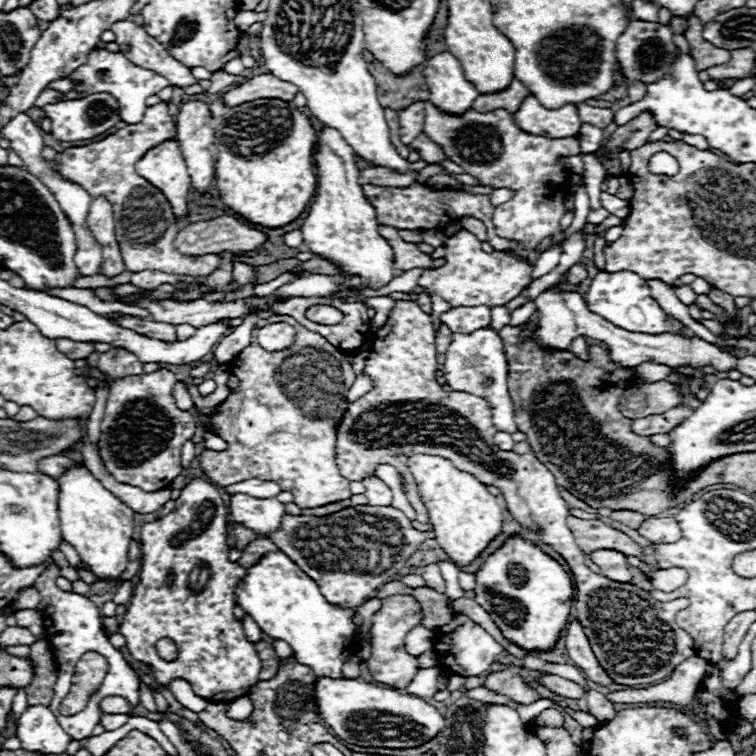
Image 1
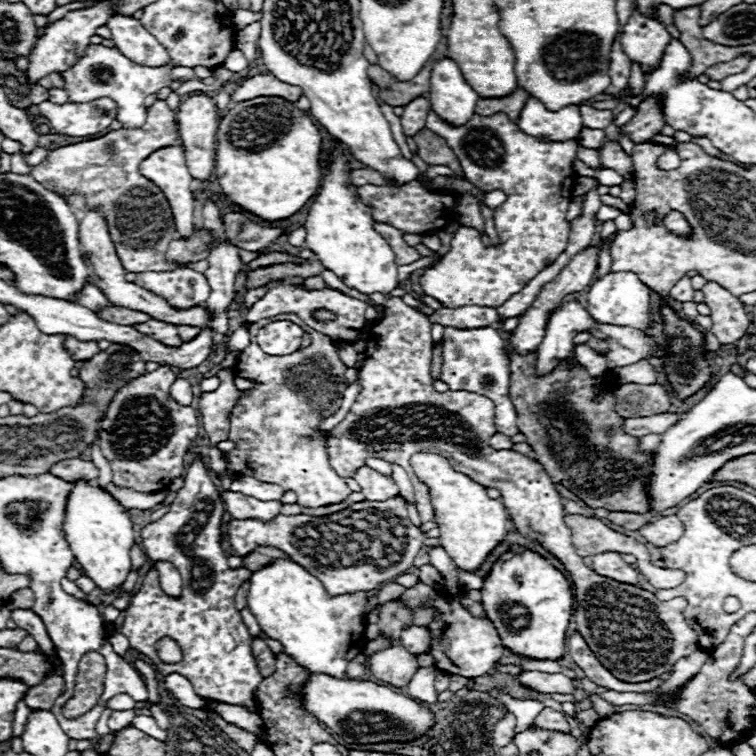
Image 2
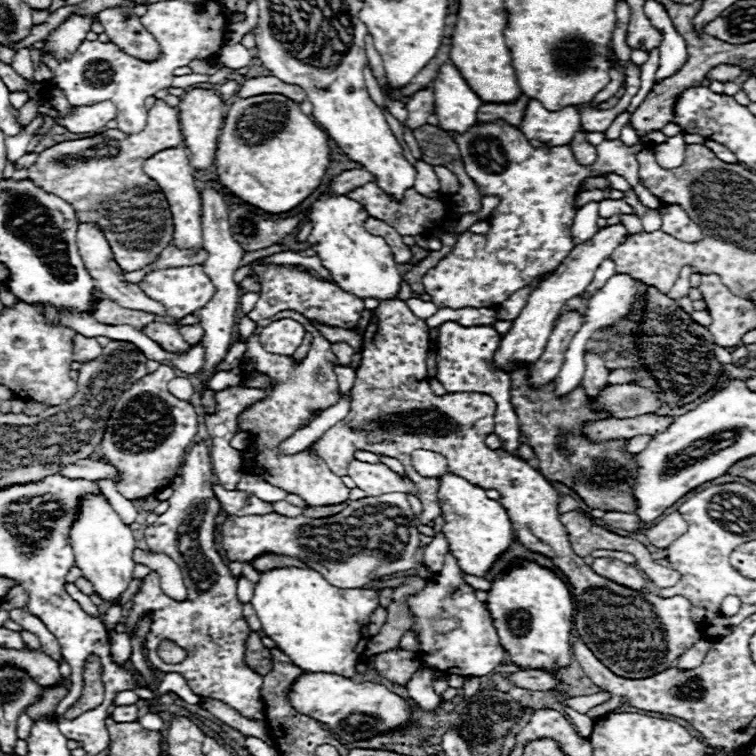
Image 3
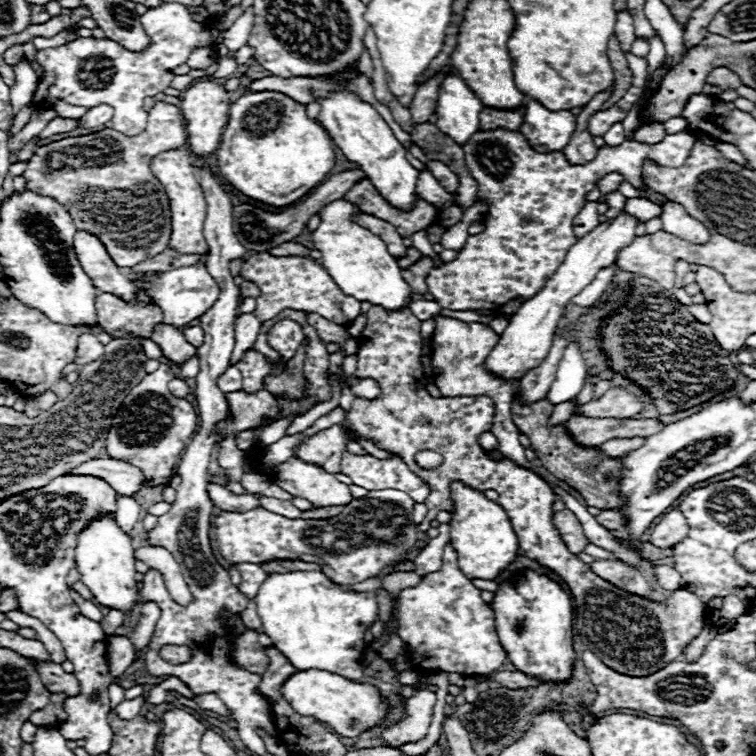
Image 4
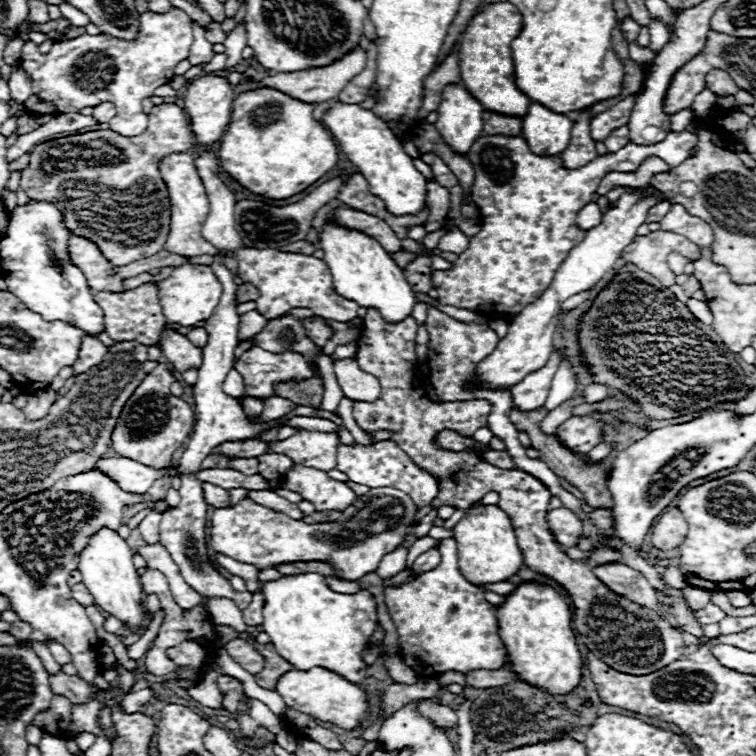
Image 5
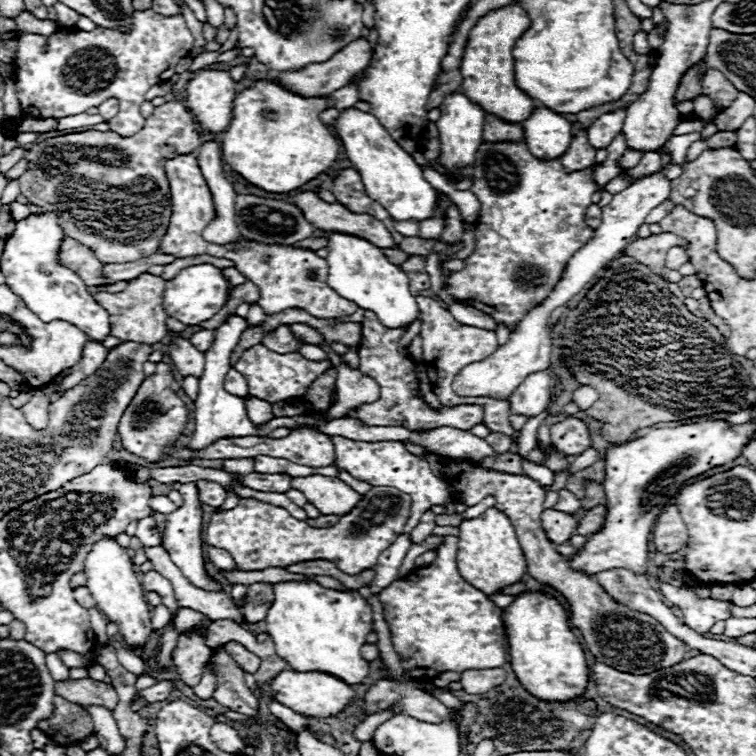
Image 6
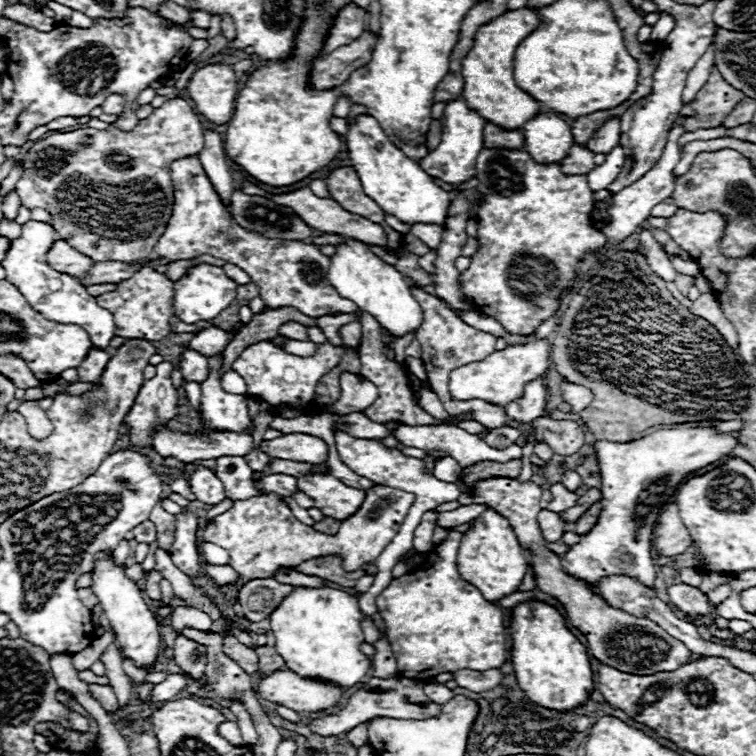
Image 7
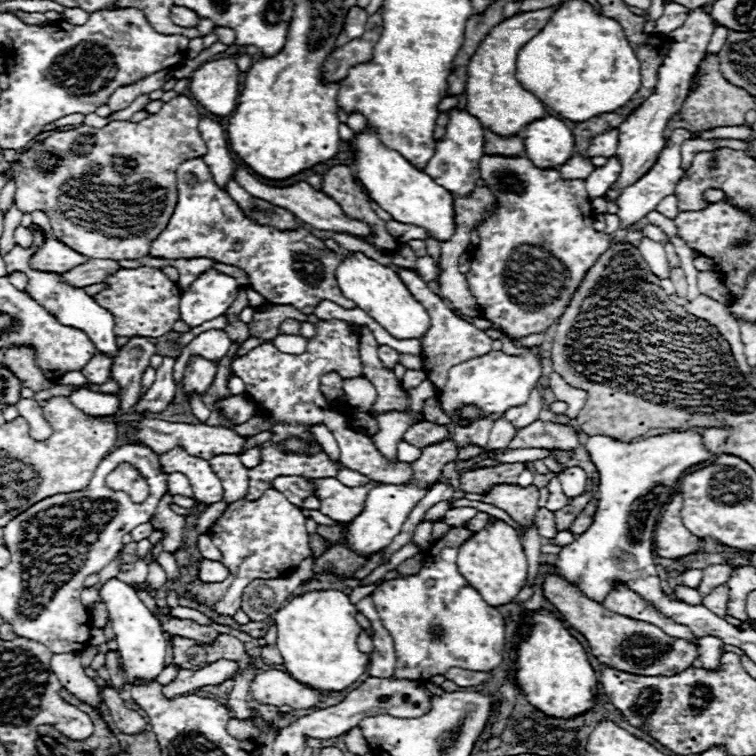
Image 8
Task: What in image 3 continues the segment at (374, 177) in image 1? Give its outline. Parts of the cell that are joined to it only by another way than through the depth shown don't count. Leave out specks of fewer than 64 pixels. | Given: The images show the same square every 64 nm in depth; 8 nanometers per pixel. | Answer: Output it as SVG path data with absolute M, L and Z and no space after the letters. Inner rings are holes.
M364 168L346 170L346 172L338 174L338 176L334 176L330 180L330 184L326 186L326 190L330 190L334 196L340 196L340 194L348 194L352 188L358 188L358 186L362 186L366 182L374 182L374 176L368 170L364 170Z

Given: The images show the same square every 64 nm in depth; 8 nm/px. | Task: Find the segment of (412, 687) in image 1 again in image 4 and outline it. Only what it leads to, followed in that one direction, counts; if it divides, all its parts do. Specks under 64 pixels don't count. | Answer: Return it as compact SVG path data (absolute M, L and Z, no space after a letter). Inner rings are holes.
M420 674L418 682L413 685L417 688L417 692L410 700L406 700L402 718L392 722L392 724L388 724L386 730L382 732L382 740L388 746L402 746L402 744L418 742L418 740L426 738L436 694L426 687L420 686L425 678L425 675Z

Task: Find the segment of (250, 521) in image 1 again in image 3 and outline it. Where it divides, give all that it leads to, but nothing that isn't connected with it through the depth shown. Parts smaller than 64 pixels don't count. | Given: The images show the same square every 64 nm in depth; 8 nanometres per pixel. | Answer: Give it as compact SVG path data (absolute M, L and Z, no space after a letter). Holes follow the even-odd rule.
M220 484L212 486L212 492L216 500L220 500L220 506L226 514L234 516L248 516L248 514L266 514L272 512L272 506L252 494L240 492L240 490L224 490Z

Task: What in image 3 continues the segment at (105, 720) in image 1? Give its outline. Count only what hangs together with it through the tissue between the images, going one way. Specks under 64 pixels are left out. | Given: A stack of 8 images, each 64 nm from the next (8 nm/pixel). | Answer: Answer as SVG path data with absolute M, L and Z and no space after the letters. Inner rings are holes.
M130 704L130 706L116 706L116 710L112 712L116 722L134 722L138 716L138 704Z

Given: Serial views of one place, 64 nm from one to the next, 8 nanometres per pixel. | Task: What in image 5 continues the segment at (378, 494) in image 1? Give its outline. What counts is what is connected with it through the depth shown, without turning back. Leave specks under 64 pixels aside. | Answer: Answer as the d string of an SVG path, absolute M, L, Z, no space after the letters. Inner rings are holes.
M390 440L376 442L372 446L362 446L362 444L346 446L346 444L338 442L336 468L346 474L352 482L366 484L370 488L390 486L390 488L398 488L398 490L406 492L408 496L412 496L412 502L416 504L416 510L422 508L422 506L432 504L432 500L440 492L440 486L438 486L436 478L430 476L428 472L420 470L420 466L416 466L412 462L412 458L408 458L406 452L398 444L392 444Z

